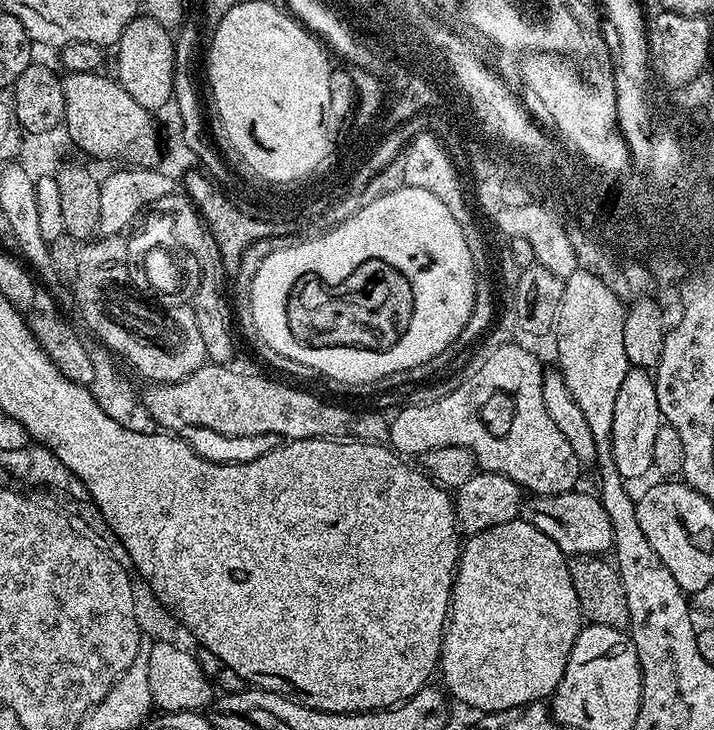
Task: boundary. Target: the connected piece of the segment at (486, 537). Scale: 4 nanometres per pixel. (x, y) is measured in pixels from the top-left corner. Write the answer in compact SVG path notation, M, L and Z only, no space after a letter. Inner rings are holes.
M517 518L510 522L502 522L502 526L490 526L481 532L473 532L463 541L460 550L460 562L456 566L456 580L452 583L452 602L448 622L444 629L444 641L442 642L438 665L439 675L444 675L445 685L443 684L443 687L450 693L453 701L461 700L462 703L477 708L477 713L480 714L522 708L525 704L547 701L556 691L558 682L562 682L562 674L566 670L568 655L578 638L581 627L580 603L578 602L578 594L574 594L574 582L570 578L566 555L550 538L542 534L541 530L536 530L524 519Z

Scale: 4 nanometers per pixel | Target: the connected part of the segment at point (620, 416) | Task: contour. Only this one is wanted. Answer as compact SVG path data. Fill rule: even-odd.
M632 368L626 374L626 382L618 389L612 427L612 457L625 482L633 482L653 471L654 437L658 435L661 423L655 379L645 369Z

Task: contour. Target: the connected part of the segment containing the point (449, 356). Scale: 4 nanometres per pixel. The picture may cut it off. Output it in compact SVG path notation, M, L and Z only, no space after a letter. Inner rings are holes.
M425 130L416 133L409 140L408 145L404 147L403 152L406 154L404 159L404 173L406 173L406 185L409 188L421 188L430 190L450 214L454 214L454 222L462 226L462 235L466 238L466 246L470 246L470 254L474 262L476 271L476 297L474 298L474 310L470 310L470 318L466 326L462 326L462 334L449 346L442 354L438 354L430 362L422 366L414 366L410 370L402 370L390 374L386 378L378 378L370 385L371 391L384 392L387 388L400 388L403 384L424 384L427 380L435 378L439 372L444 372L488 327L492 324L492 315L496 312L496 300L492 297L492 268L488 265L488 248L484 245L484 236L480 233L480 228L476 225L476 220L472 217L472 212L468 209L468 200L464 197L464 188L460 185L460 172L456 169L457 161L449 155L445 143L440 140L439 135L434 131Z

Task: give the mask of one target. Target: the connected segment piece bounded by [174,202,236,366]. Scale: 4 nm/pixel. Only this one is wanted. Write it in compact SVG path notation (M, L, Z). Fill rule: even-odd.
M184 202L184 205L174 212L174 223L177 233L186 237L187 246L196 255L200 267L200 285L196 297L190 302L190 307L198 322L198 334L202 334L208 360L213 364L231 365L236 344L232 341L232 328L228 325L232 320L232 312L228 309L227 298L224 297L226 273L222 266L222 254L218 250L218 242L214 242L210 230L204 226L204 221L200 218L200 213L192 207L191 203Z

